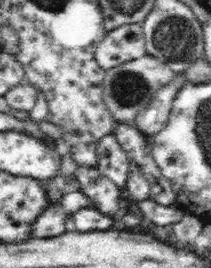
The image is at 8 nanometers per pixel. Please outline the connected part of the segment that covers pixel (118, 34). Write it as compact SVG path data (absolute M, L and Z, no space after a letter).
M142 24L120 25L102 37L95 61L108 72L122 63L143 57L146 45Z

